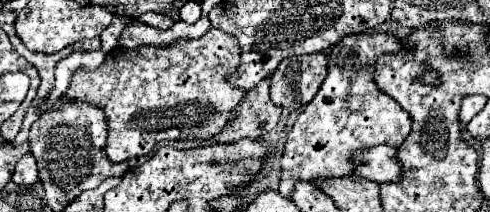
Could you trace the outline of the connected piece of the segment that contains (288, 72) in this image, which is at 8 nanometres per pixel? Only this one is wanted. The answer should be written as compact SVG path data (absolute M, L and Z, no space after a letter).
M324 52L282 60L270 78L272 102L288 110L300 110L314 98L326 74L328 60Z

